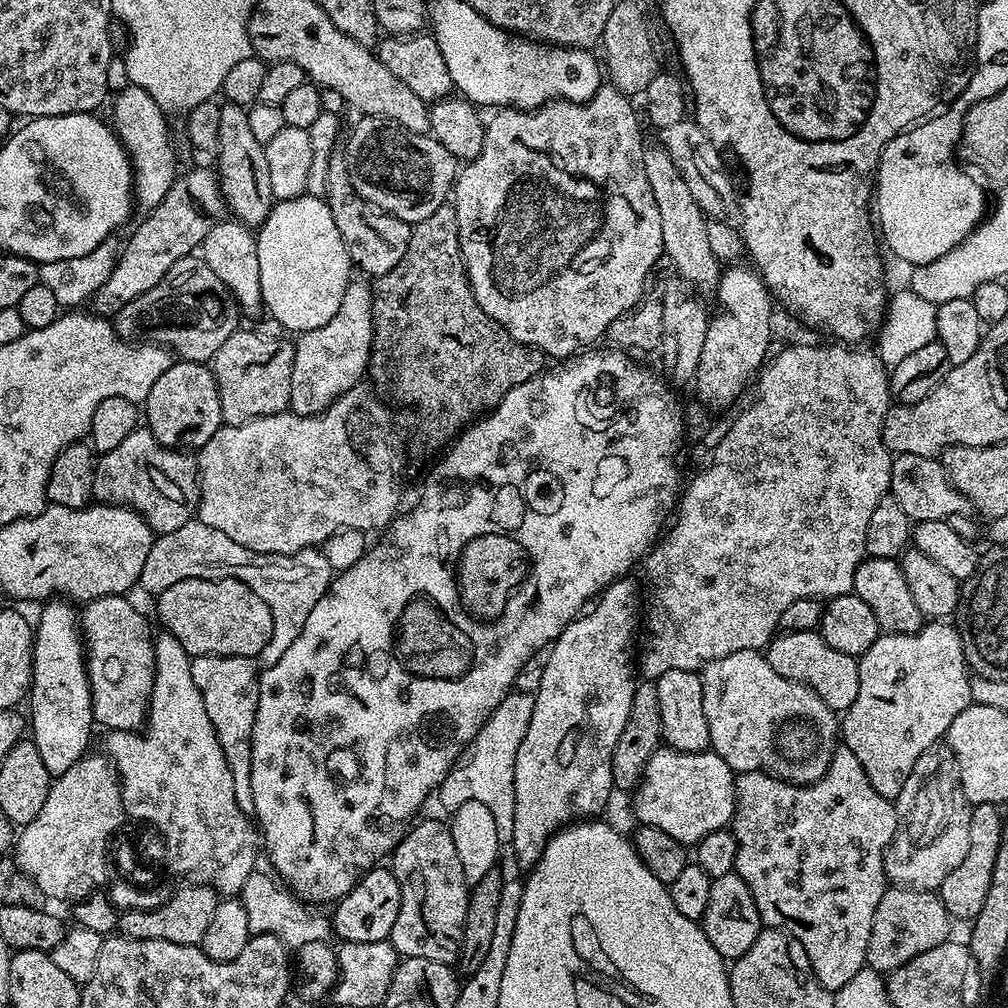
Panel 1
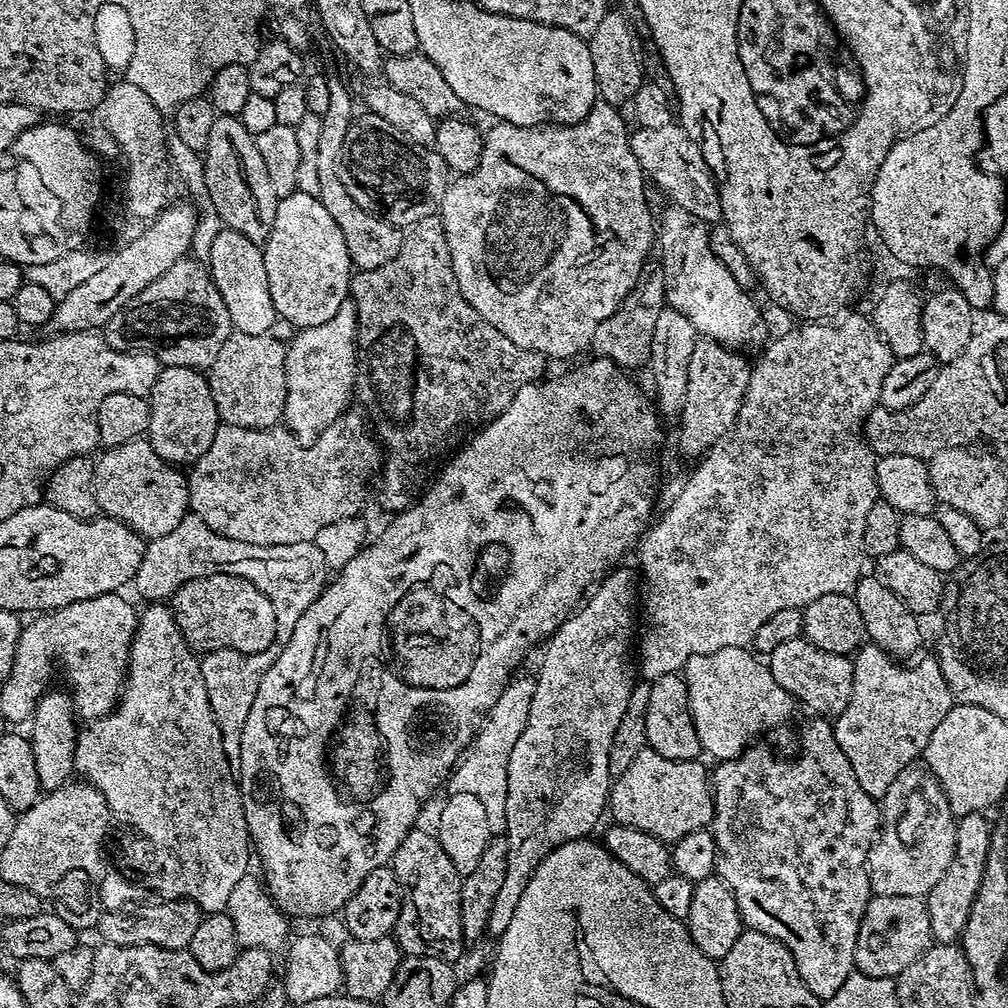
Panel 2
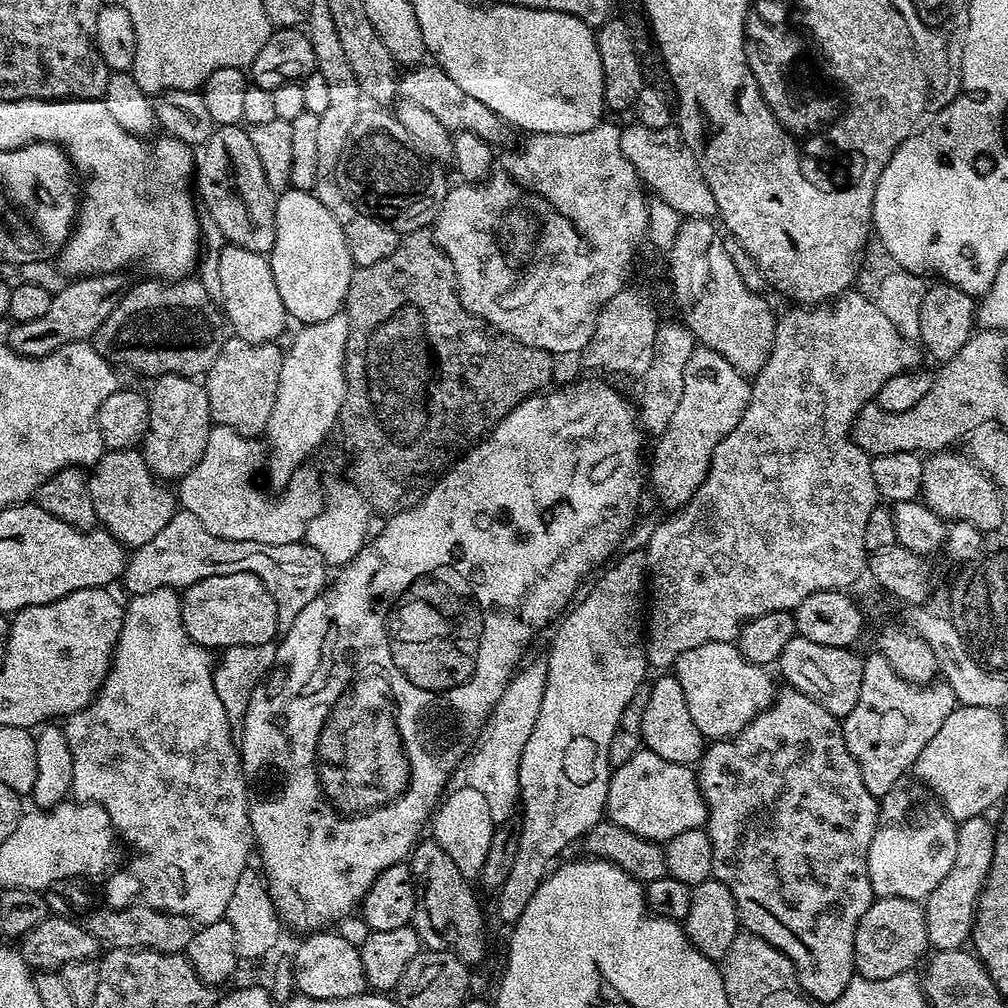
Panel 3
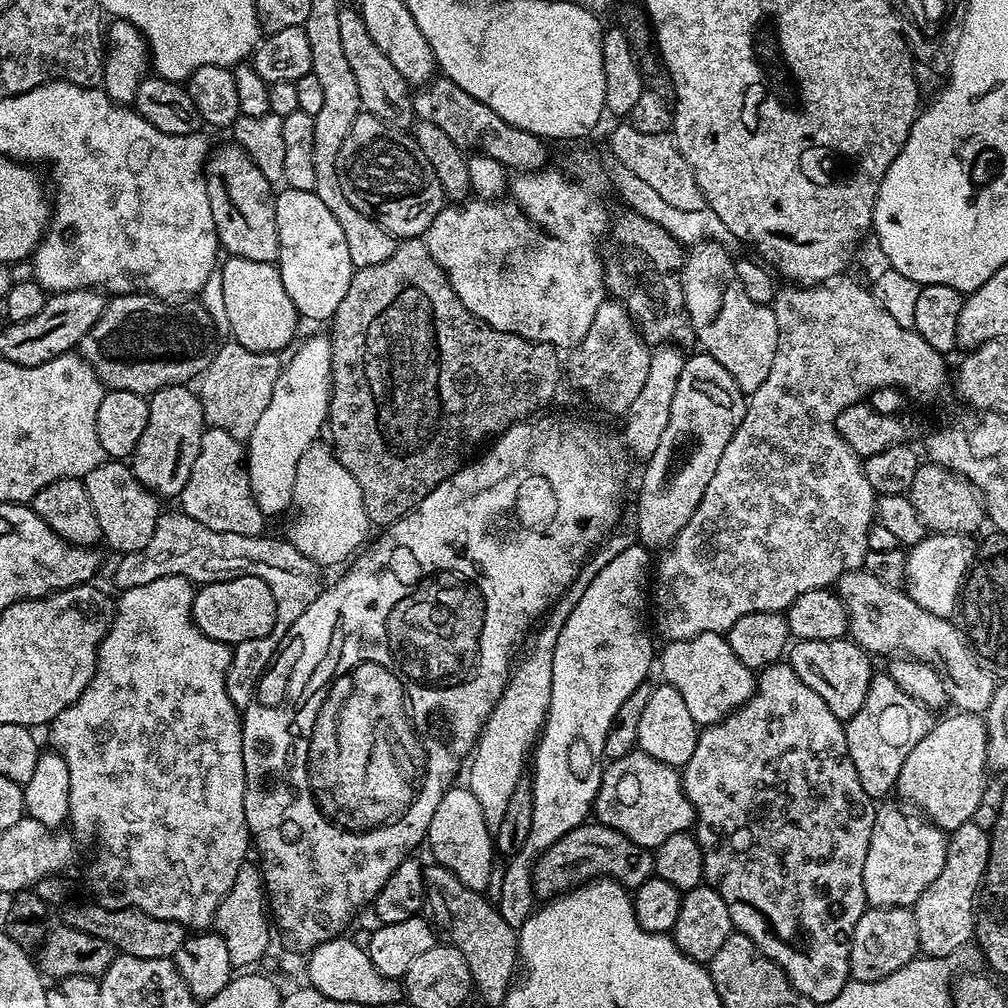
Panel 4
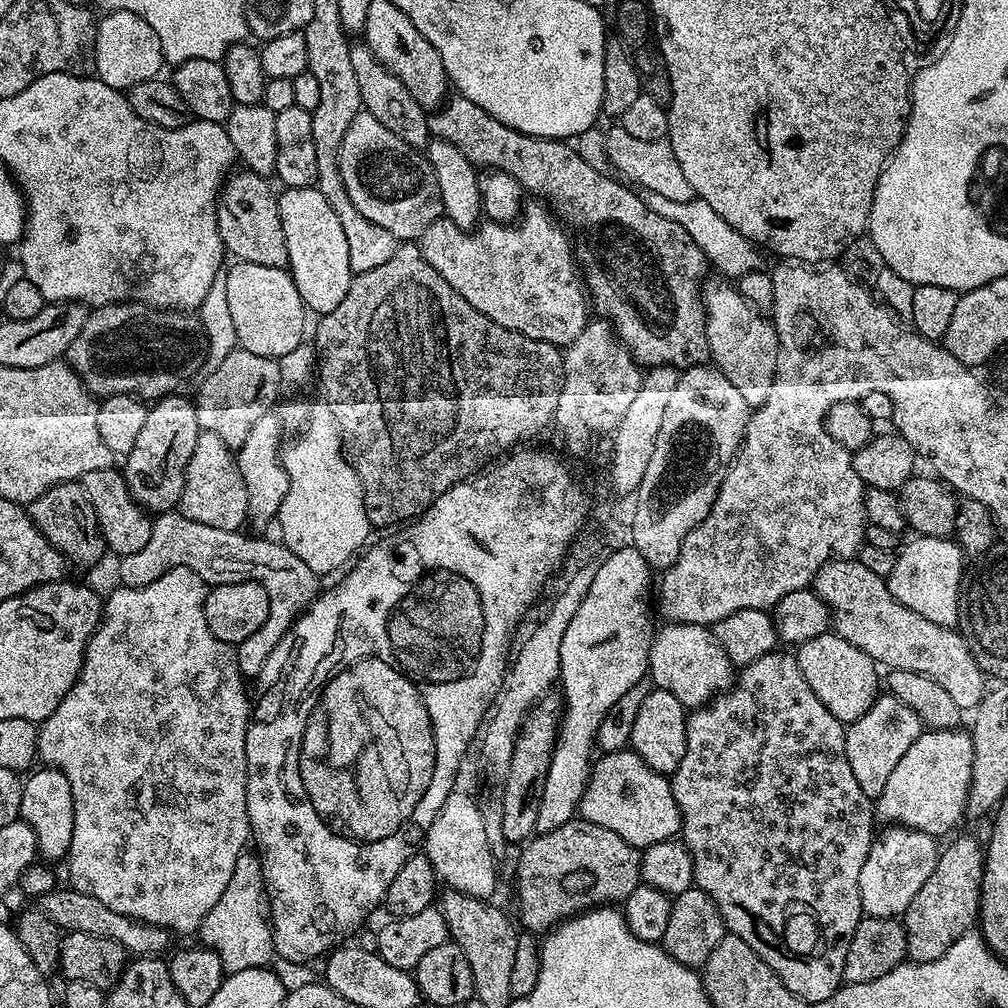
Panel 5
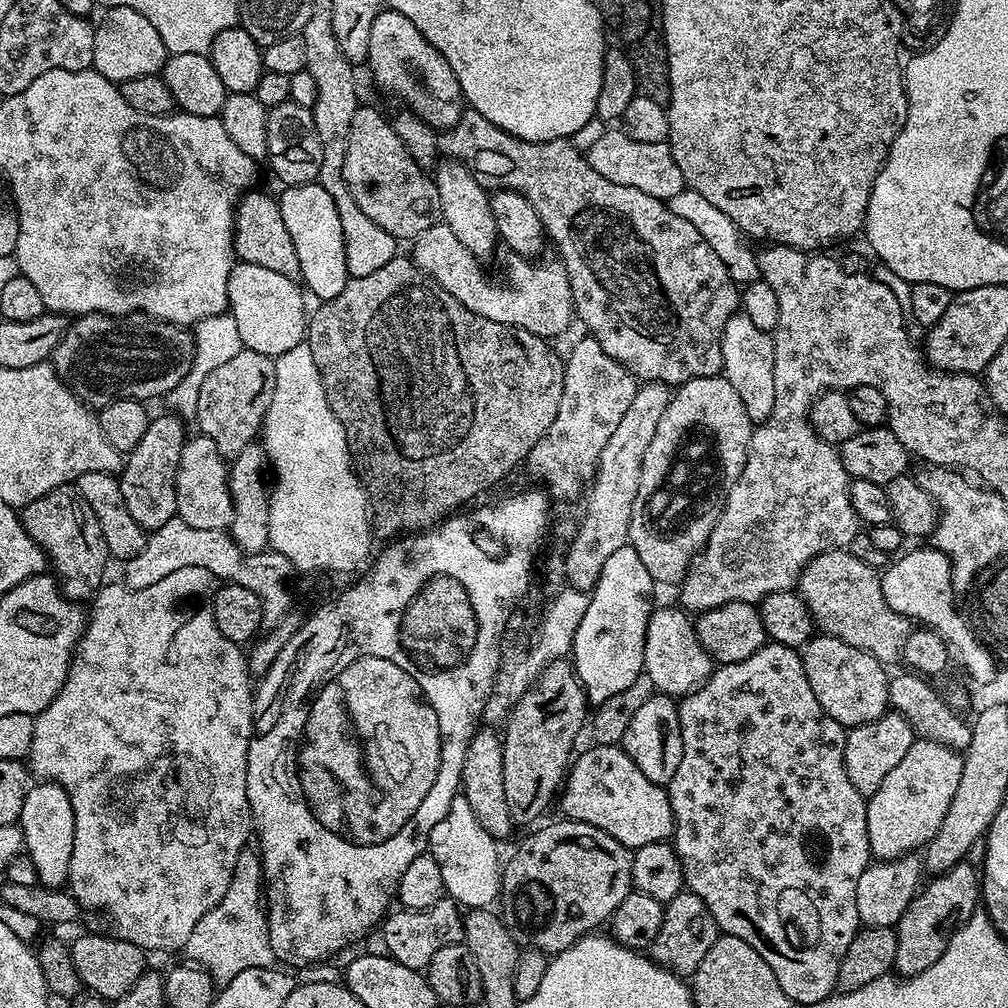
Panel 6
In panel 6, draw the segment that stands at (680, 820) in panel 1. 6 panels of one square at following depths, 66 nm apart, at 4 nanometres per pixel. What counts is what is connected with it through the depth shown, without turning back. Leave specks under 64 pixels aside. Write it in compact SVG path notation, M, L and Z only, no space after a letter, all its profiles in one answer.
M615 744L591 747L571 761L558 798L558 808L560 804L564 811L561 813L567 819L606 830L610 838L618 838L630 850L650 846L650 842L667 841L674 832L667 791L638 770L623 747Z

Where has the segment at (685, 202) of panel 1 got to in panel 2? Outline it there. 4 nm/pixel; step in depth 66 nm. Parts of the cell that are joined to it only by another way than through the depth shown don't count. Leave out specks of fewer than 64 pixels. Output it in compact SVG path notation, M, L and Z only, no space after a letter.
M668 206L664 217L659 217L658 228L658 252L664 255L662 272L666 277L667 303L686 314L701 337L716 340L733 350L763 349L769 339L768 324L759 306L752 301L753 293L735 280L712 249L708 223L690 210Z

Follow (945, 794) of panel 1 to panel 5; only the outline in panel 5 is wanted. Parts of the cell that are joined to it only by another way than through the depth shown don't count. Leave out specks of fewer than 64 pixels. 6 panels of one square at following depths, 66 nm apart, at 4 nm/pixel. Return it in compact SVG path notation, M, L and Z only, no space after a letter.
M892 826L887 829L885 836L877 835L872 842L872 849L862 866L862 874L858 874L858 894L862 898L864 916L877 916L878 918L900 918L905 910L914 902L914 894L922 890L926 878L934 874L934 866L940 857L937 837L919 832L913 828Z

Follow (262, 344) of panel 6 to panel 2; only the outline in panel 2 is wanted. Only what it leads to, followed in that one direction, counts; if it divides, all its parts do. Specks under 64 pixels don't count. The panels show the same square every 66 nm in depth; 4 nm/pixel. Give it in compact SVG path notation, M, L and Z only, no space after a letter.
M224 228L214 238L210 258L208 269L230 313L233 329L244 334L267 335L277 315L270 298L264 253L259 243L238 231Z

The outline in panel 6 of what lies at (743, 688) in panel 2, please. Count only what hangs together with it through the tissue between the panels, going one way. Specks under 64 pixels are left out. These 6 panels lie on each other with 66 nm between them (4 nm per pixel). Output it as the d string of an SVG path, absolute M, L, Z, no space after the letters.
M657 607L646 626L644 639L644 671L657 693L683 698L695 688L701 688L714 671L714 661L696 637L689 613L683 610Z

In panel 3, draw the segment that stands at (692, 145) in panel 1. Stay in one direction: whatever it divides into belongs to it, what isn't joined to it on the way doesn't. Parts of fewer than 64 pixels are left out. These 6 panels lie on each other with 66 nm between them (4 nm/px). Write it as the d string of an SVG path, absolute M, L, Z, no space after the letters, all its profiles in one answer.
M632 122L628 129L625 127L621 131L620 141L622 154L626 154L641 181L651 191L653 188L656 191L653 193L665 200L681 218L707 220L717 215L714 194L710 194L710 186L700 169L697 153L684 143L683 136L675 127L654 130Z

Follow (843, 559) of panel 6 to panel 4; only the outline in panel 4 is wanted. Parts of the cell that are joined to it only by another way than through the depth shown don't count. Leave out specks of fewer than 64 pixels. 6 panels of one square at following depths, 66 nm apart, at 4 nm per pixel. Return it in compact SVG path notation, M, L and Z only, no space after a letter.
M863 570L842 574L834 585L834 591L848 615L847 635L865 652L883 658L903 654L913 660L926 662L940 672L940 677L948 685L949 701L956 704L959 711L977 714L986 712L998 680L977 660L959 623L946 616L930 614L930 610L922 610L918 602L908 597L907 591L886 586L886 582L881 582L879 578L874 578L874 574Z

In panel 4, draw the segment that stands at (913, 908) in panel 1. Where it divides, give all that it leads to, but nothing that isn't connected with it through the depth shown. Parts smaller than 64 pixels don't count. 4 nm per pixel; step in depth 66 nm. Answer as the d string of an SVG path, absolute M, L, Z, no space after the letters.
M865 908L850 942L848 974L853 980L878 982L894 970L902 970L911 960L917 959L920 952L918 926L914 926L911 908Z

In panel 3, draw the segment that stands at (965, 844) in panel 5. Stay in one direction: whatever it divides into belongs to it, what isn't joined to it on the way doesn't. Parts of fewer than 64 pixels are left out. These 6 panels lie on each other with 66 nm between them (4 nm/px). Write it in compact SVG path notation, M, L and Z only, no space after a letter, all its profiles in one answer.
M983 815L959 821L954 866L950 866L950 874L946 874L946 878L942 878L942 882L938 882L936 889L923 901L928 942L936 952L954 952L969 943L972 920L976 917L976 902L984 889L984 879L988 877L990 862L994 858L996 829L993 821L988 819L987 815Z

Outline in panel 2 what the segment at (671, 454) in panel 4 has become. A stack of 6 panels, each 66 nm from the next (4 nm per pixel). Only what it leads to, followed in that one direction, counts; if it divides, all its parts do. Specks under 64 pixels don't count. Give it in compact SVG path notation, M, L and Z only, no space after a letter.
M701 339L694 346L694 354L690 357L690 382L686 382L686 402L684 409L680 411L678 423L680 423L680 439L678 445L685 457L699 457L708 451L718 438L722 438L734 426L738 414L744 405L746 390L750 386L750 374L752 364L747 360L747 355L731 348L725 348L716 340Z

